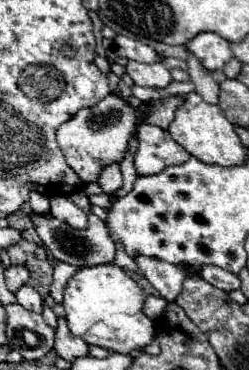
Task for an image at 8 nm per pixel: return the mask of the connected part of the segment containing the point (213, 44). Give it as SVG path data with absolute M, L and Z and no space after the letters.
M199 33L187 43L187 49L201 61L207 71L223 69L223 65L233 59L229 43L217 33Z

